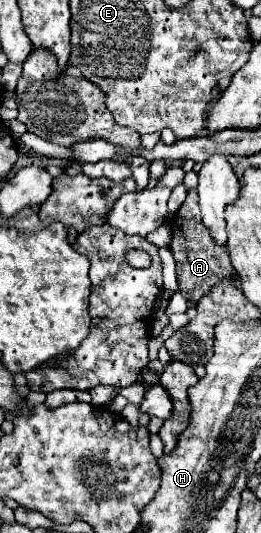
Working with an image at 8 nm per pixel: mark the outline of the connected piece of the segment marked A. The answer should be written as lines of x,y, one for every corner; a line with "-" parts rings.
188,190
188,196
180,210
174,216
172,222
172,246
170,246
174,258
176,258
176,270
178,270
178,282
184,298
198,302
218,280
224,276
234,276
234,268
228,258
226,246
220,246
214,242
210,230
202,224
202,218
198,214
198,192

